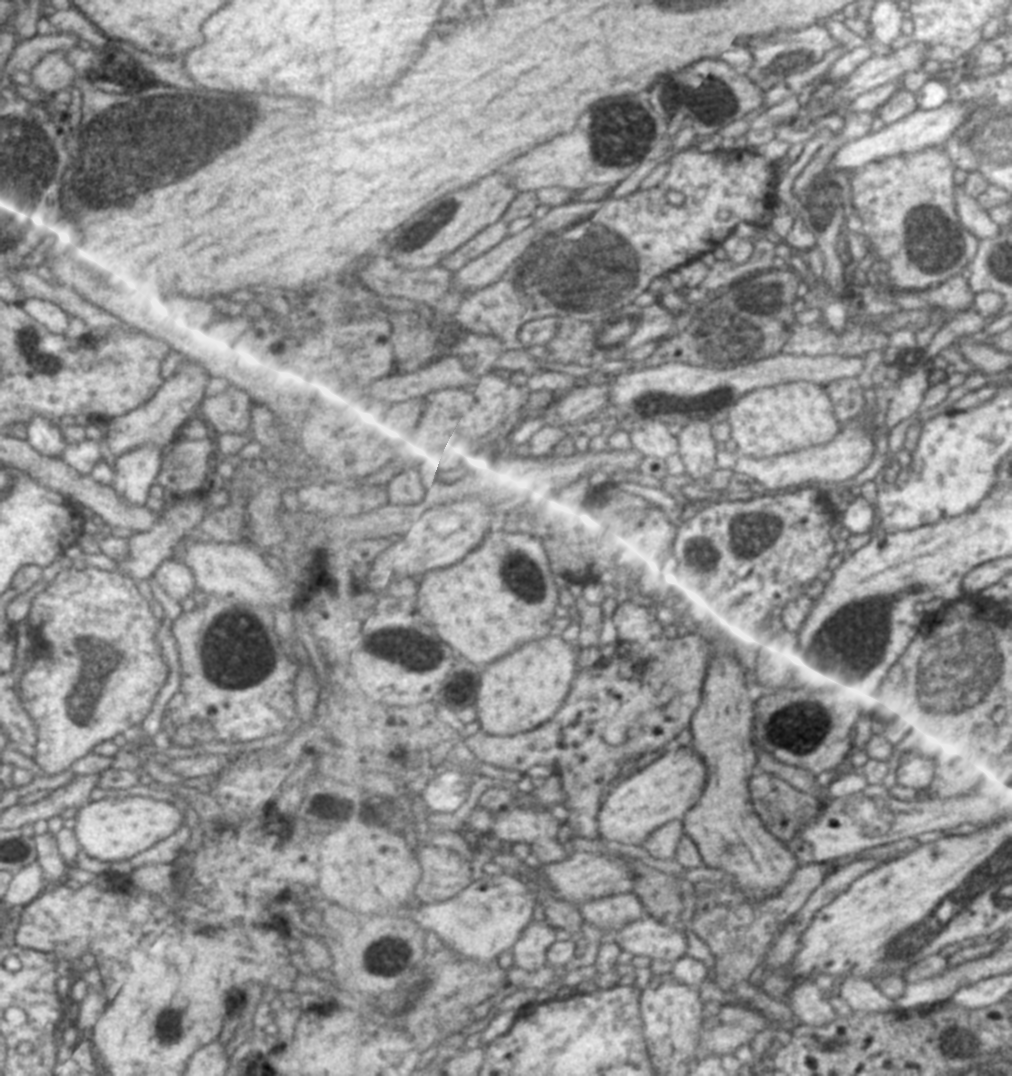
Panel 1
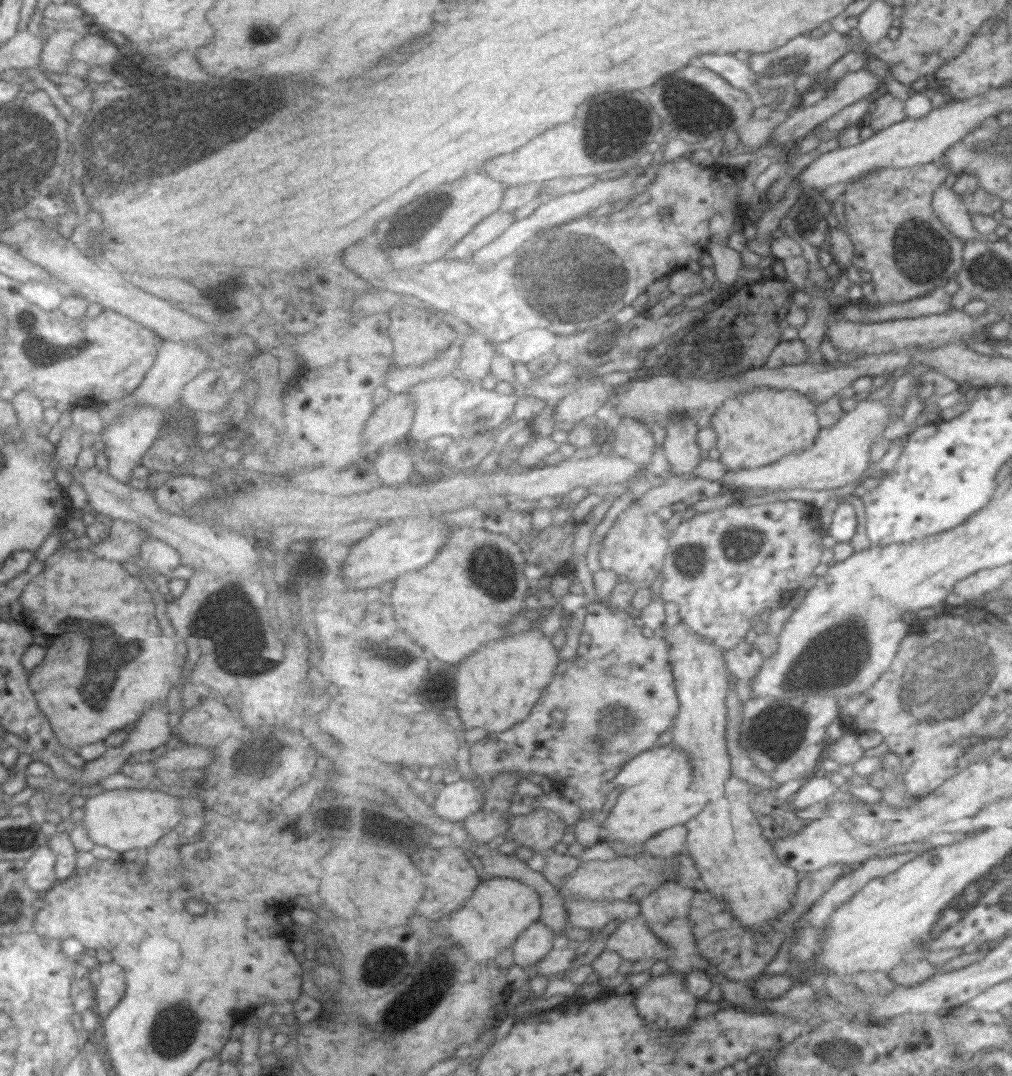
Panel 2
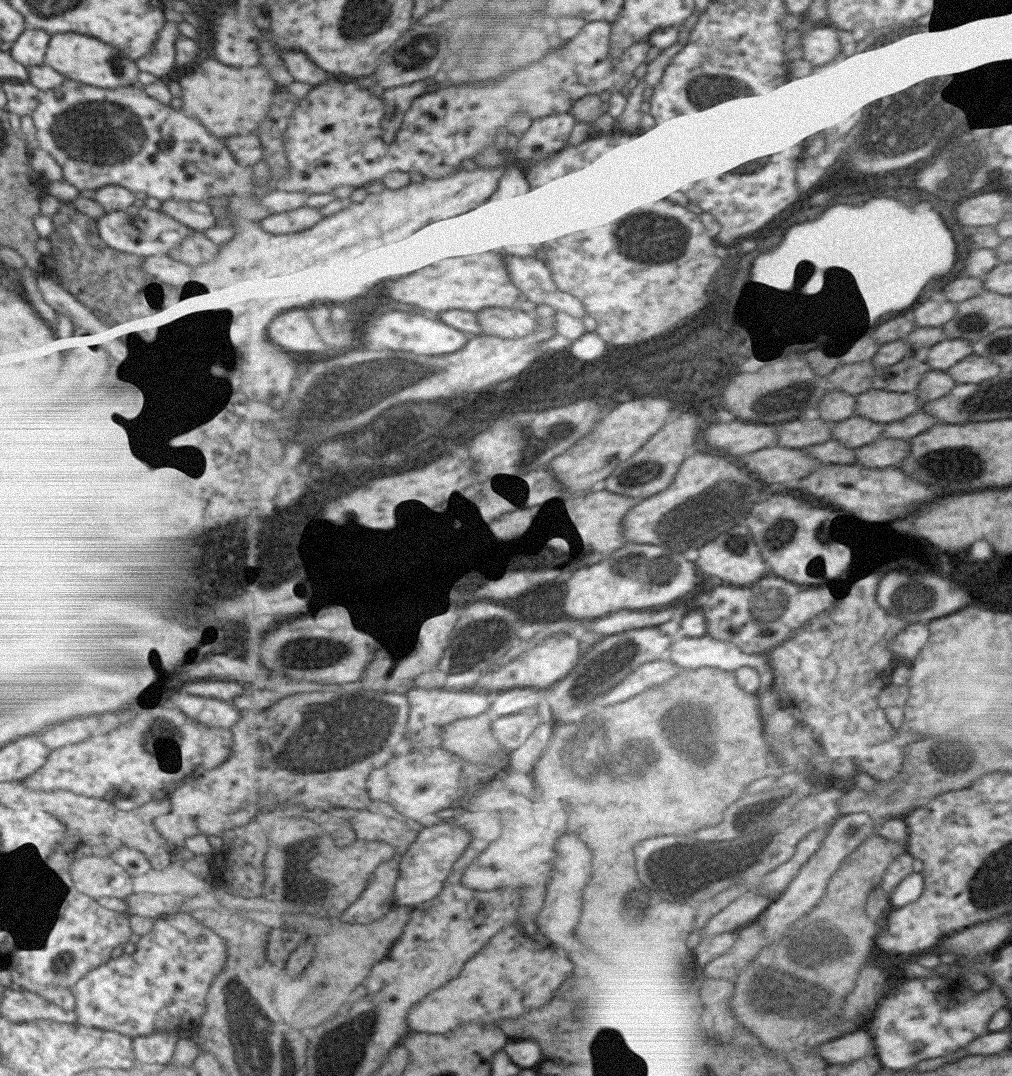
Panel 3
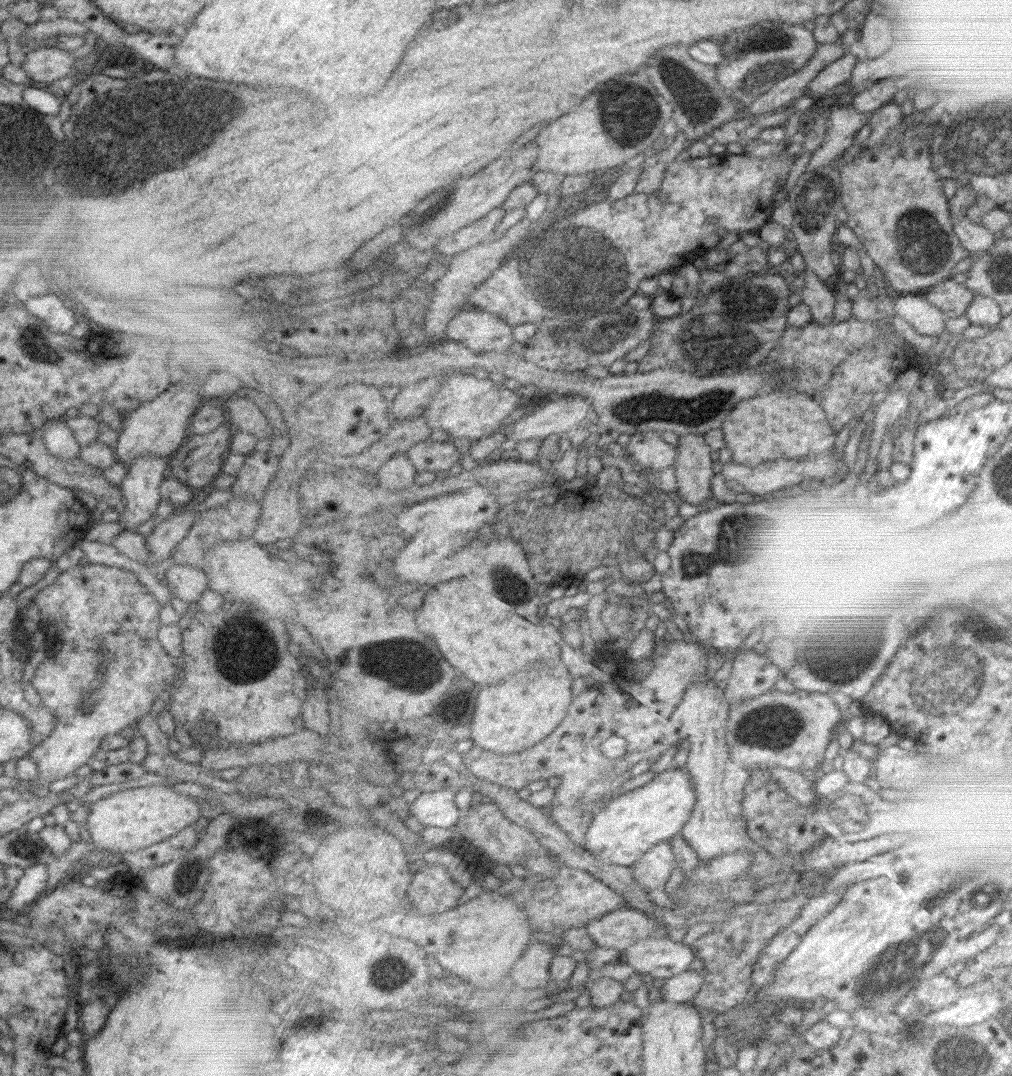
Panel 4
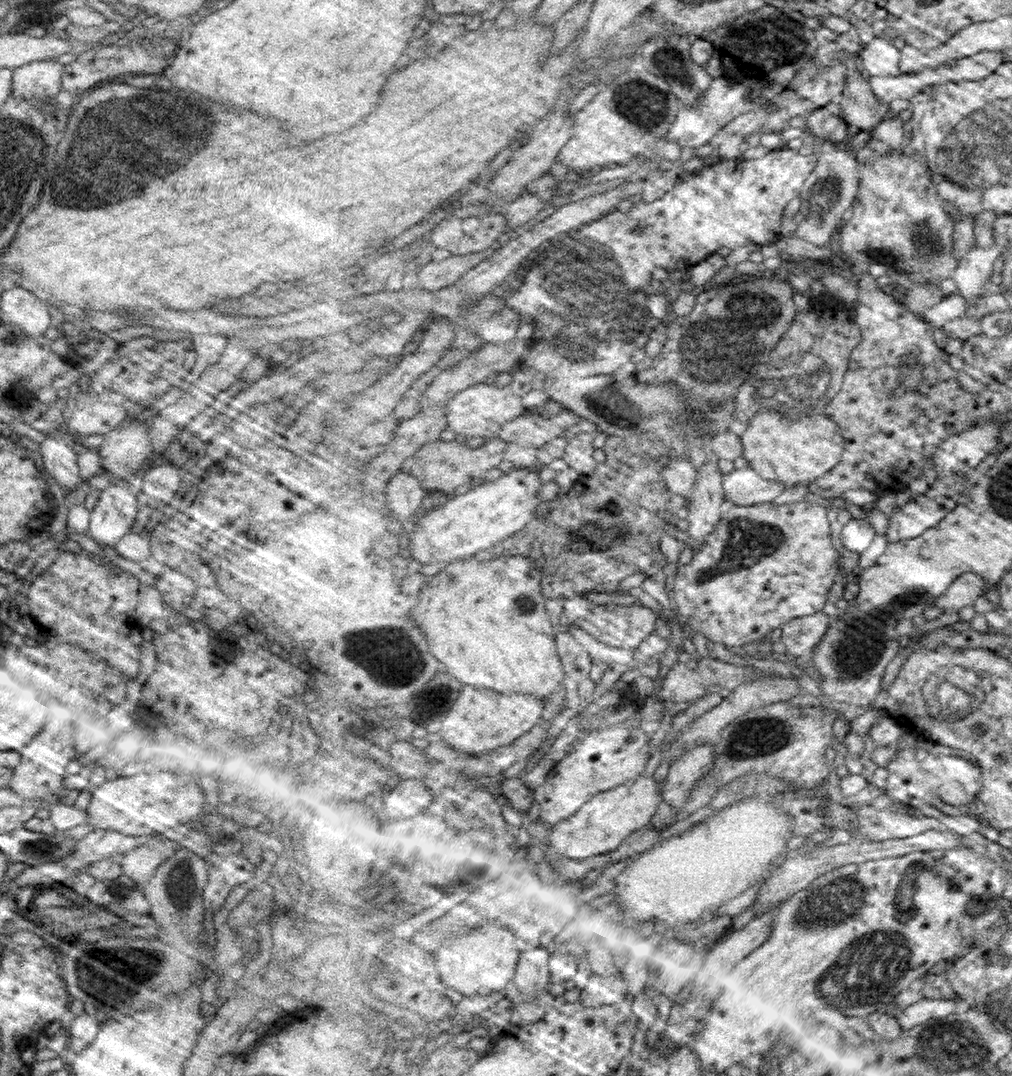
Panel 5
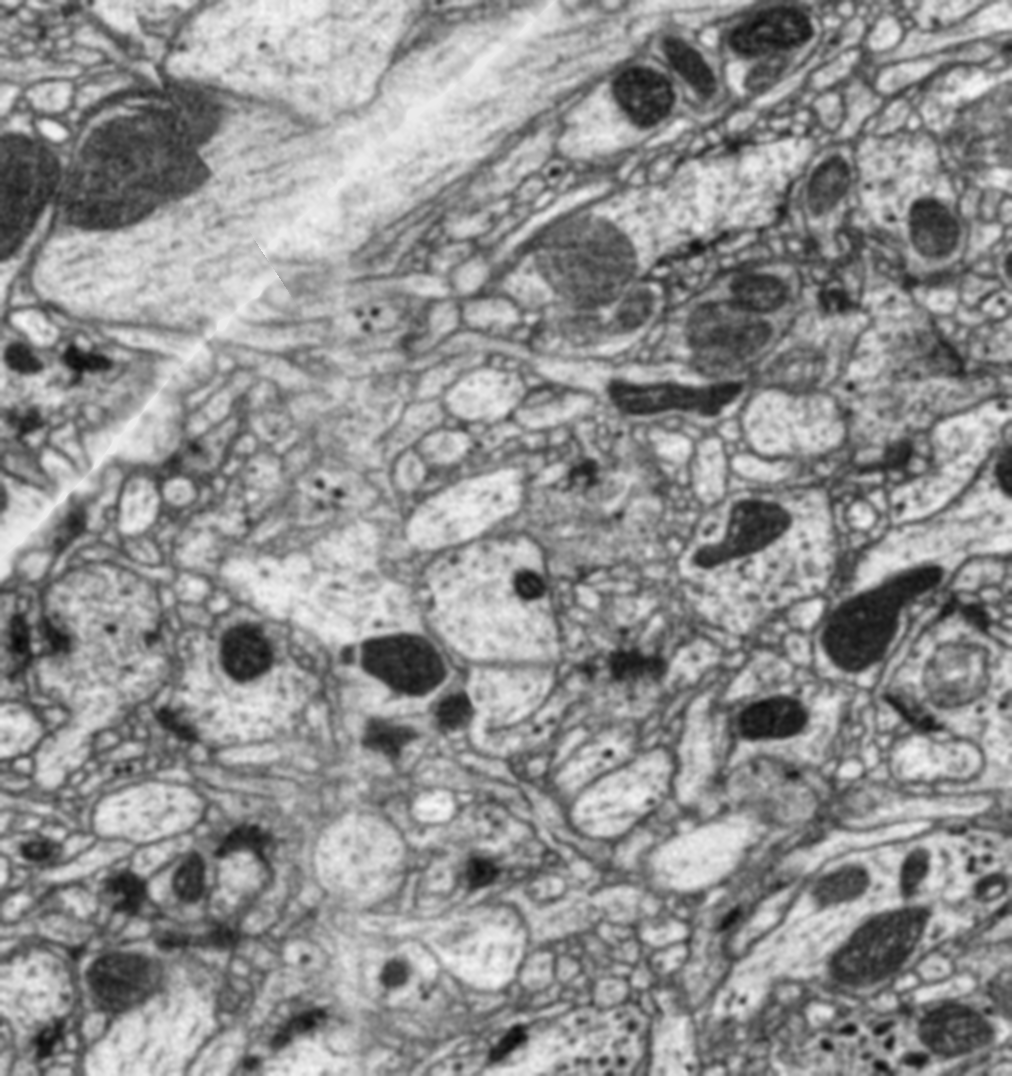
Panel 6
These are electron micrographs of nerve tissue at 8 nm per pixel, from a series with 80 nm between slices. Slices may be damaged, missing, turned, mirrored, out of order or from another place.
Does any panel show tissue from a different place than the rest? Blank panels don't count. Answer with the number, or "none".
3

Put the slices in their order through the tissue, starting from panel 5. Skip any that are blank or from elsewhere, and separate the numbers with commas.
5, 6, 4, 1, 2

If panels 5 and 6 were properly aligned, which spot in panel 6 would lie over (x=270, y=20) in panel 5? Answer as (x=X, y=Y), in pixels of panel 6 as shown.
(x=263, y=17)

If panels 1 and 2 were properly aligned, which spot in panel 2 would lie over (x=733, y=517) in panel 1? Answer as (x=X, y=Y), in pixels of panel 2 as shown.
(x=721, y=527)

